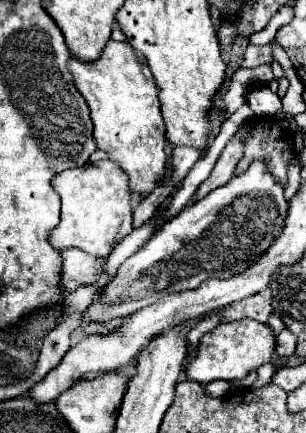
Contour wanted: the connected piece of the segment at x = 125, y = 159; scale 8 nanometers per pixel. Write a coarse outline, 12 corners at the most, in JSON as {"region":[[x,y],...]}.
{"region":[[129,42],[71,54],[97,148],[133,192],[165,170],[159,86]]}

